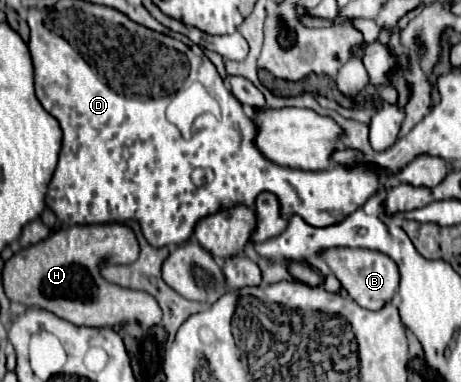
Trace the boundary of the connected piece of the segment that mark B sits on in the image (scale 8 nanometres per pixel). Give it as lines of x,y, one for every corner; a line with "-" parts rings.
331,248
323,250
321,258
331,266
347,294
367,310
381,310
393,298
395,288
399,286
397,264
387,254
363,248

